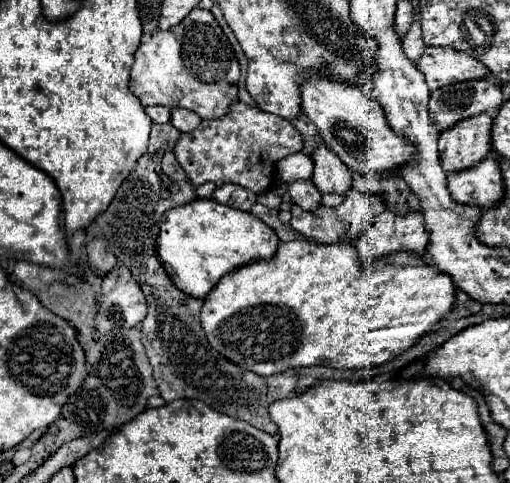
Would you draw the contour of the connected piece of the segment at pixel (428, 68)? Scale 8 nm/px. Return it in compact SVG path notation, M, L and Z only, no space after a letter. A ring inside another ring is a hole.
M425 46L415 66L425 74L429 90L461 80L475 80L489 72L487 66L471 58L469 54L457 52L453 48L435 48L435 46Z

